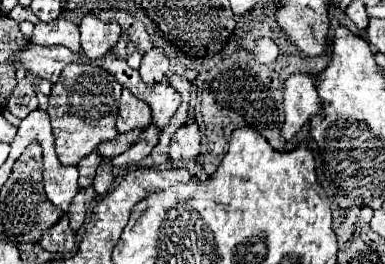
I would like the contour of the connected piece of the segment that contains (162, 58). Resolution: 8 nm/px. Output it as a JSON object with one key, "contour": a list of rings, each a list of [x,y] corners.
{"contour":[[[150,49],[148,53],[142,55],[142,63],[140,63],[140,77],[144,83],[148,85],[154,85],[154,83],[160,83],[162,77],[166,75],[168,71],[168,55],[162,51],[162,49]]]}

